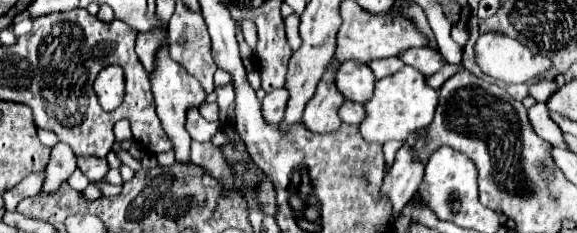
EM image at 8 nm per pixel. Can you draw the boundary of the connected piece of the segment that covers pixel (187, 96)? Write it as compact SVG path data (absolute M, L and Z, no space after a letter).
M165 40L163 46L157 50L155 56L155 64L157 64L157 72L153 72L153 76L149 76L151 82L151 90L155 96L155 106L157 106L157 116L167 132L167 136L173 142L173 150L175 150L175 158L177 162L189 162L189 144L191 144L191 136L185 130L185 112L191 106L201 106L205 102L205 90L201 88L199 80L195 80L193 76L189 76L189 72L185 72L185 68L181 68L181 64L177 64L171 56L169 56L169 42Z

